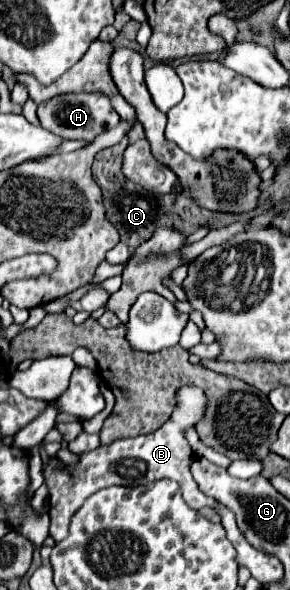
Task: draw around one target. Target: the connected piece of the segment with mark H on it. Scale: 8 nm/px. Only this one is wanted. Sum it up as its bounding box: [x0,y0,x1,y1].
[39,92,119,142]

